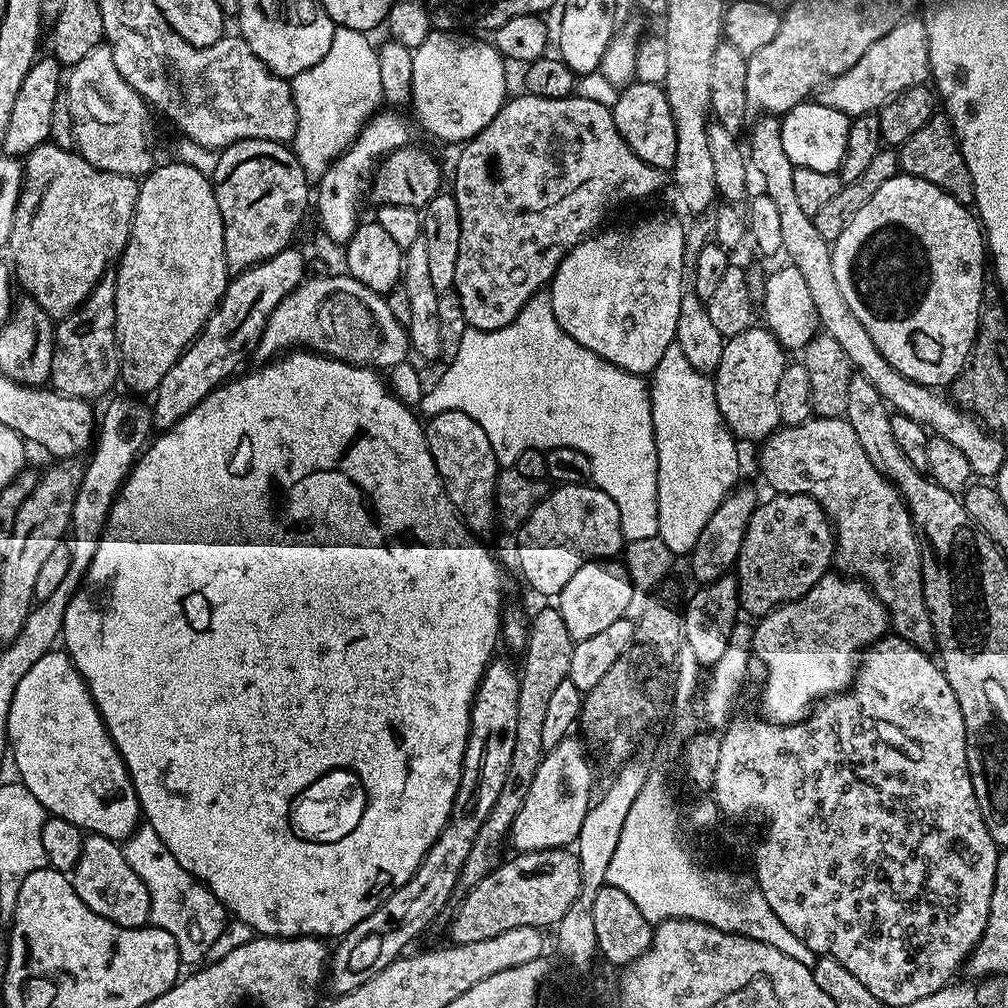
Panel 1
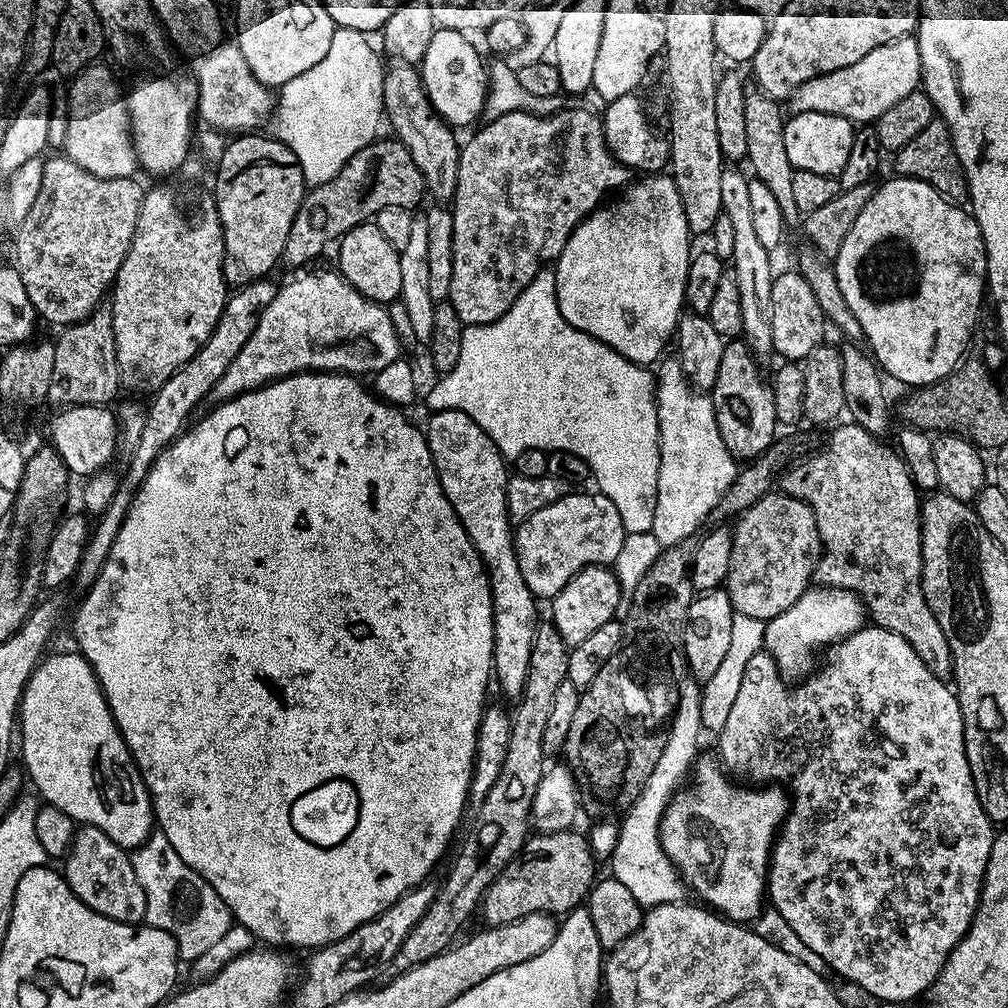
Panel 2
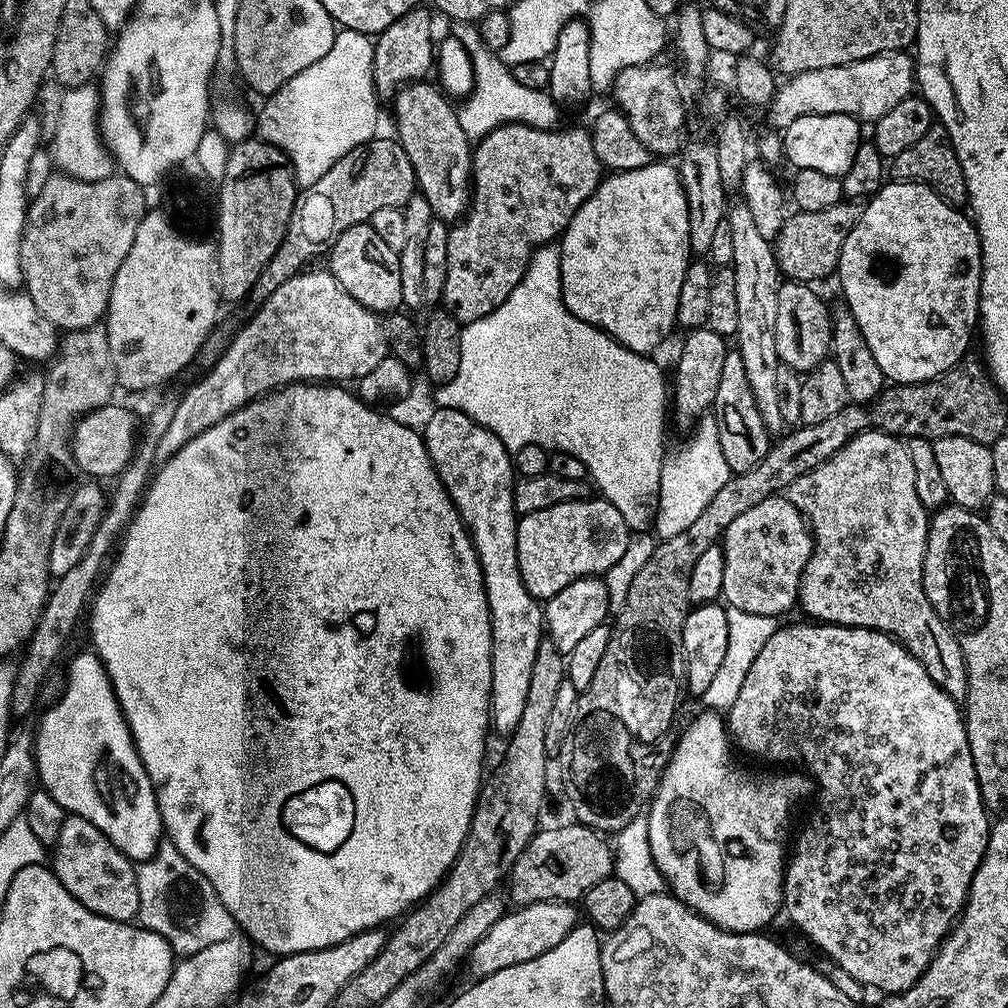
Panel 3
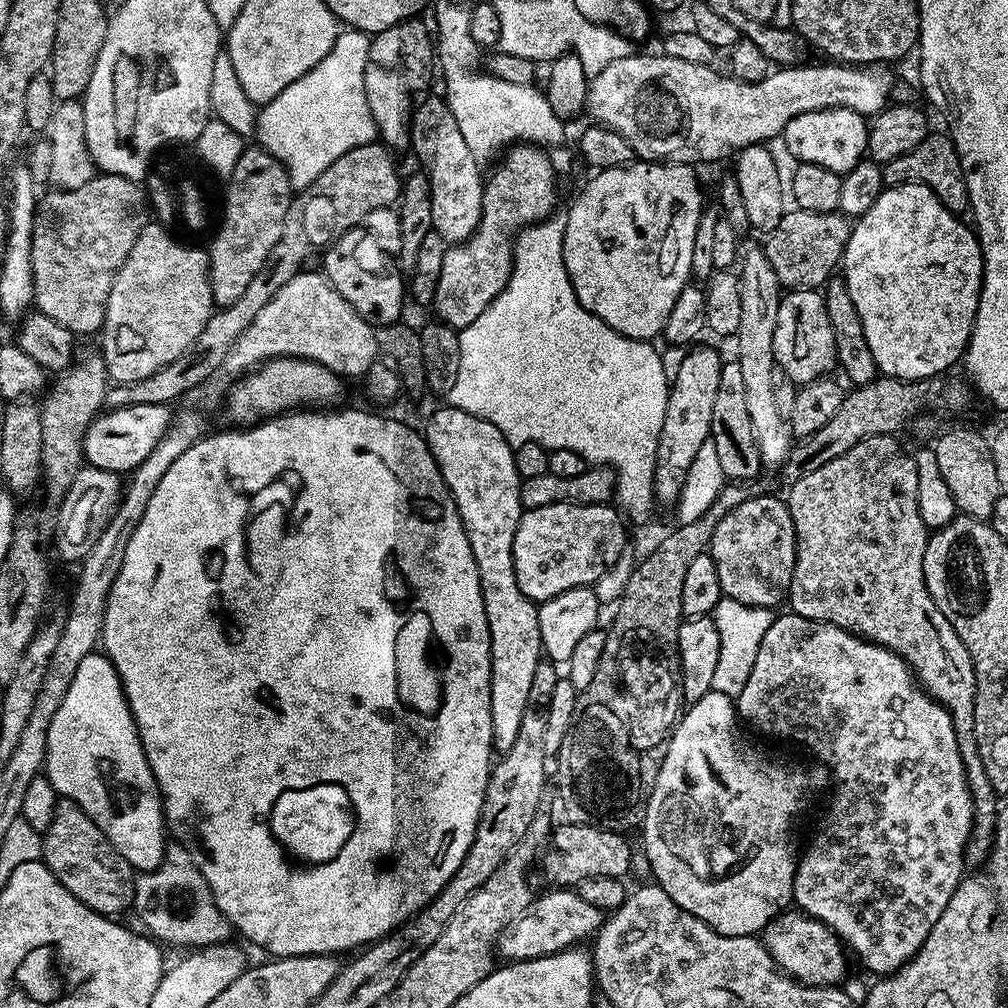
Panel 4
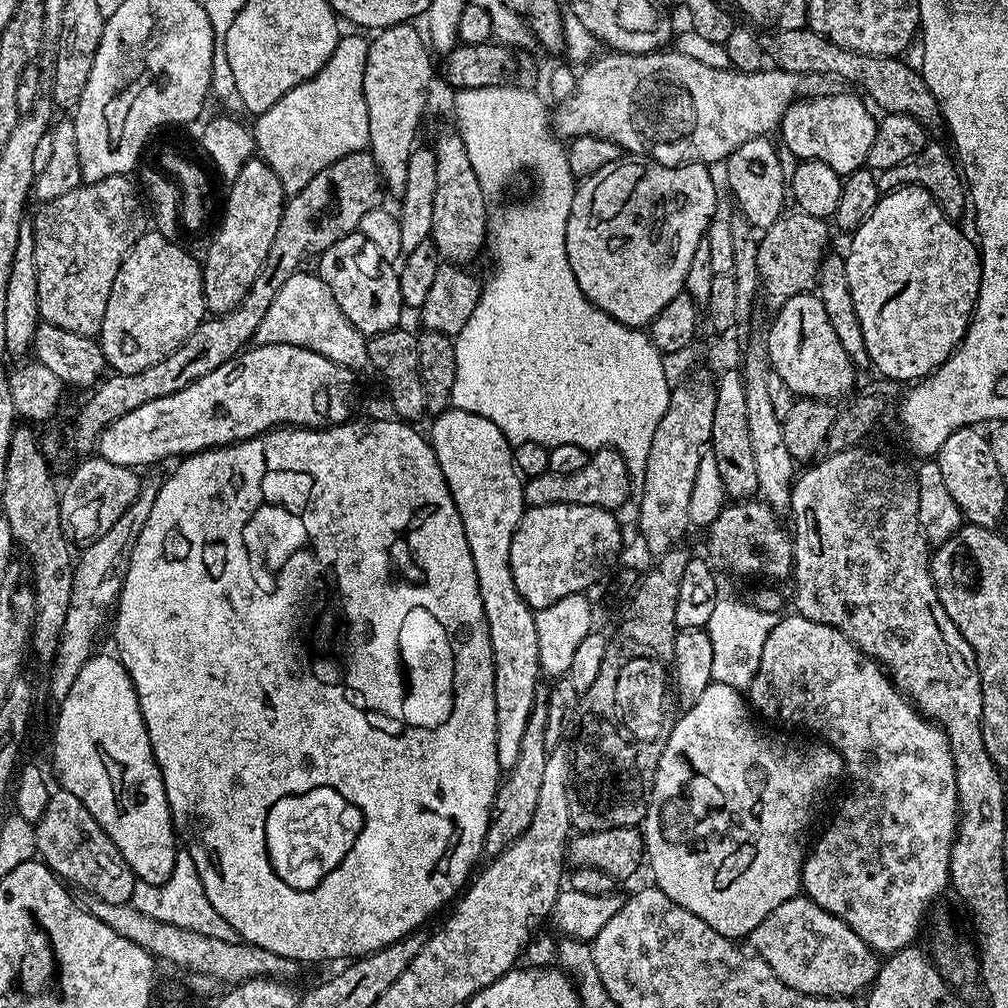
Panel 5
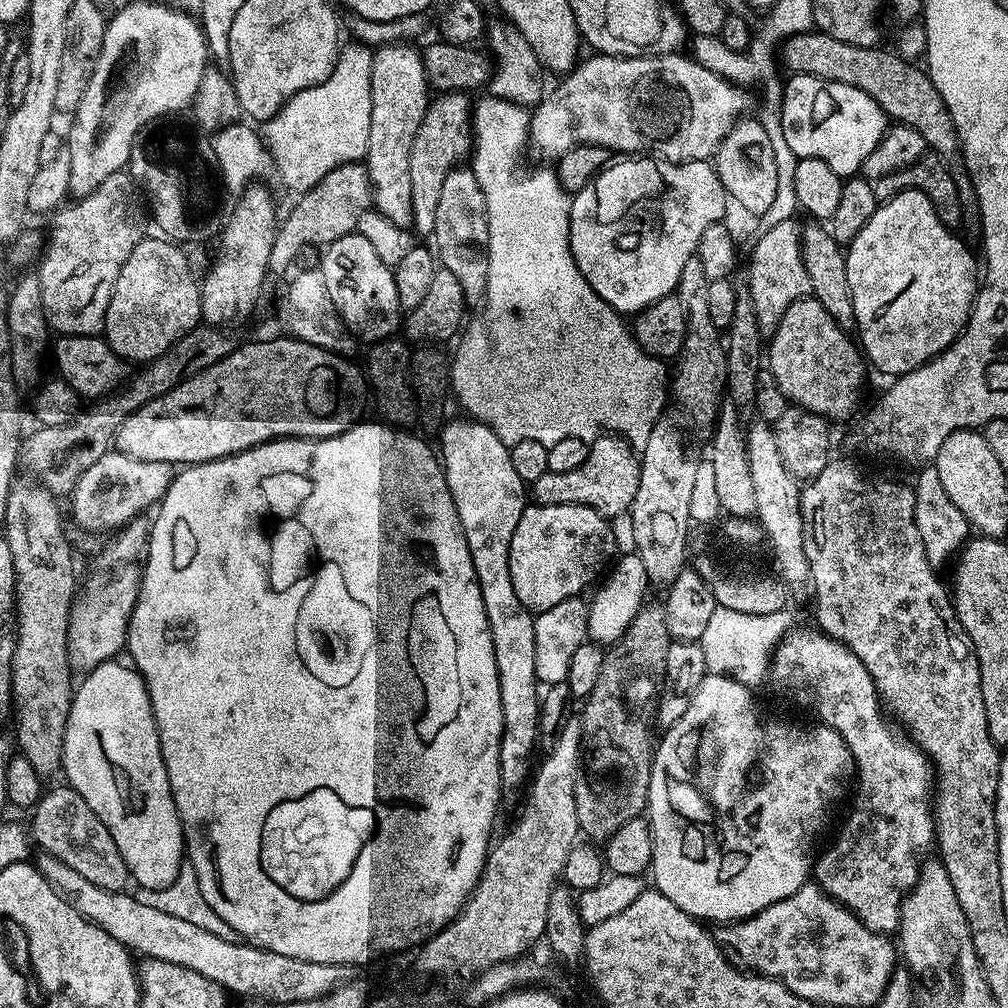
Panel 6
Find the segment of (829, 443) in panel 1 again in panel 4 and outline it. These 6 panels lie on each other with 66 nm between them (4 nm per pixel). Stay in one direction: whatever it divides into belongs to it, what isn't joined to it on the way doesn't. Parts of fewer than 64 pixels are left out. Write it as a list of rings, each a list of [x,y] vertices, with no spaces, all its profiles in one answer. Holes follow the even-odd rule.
[[[896,436],[866,438],[846,450],[846,454],[834,458],[834,462],[826,462],[826,466],[791,481],[786,503],[794,518],[796,565],[786,600],[791,611],[802,618],[833,624],[898,654],[908,663],[916,683],[948,711],[954,722],[968,789],[972,791],[972,833],[964,858],[969,865],[980,866],[992,849],[998,793],[990,786],[990,778],[986,778],[986,766],[982,766],[982,754],[978,754],[978,742],[974,738],[974,662],[946,614],[934,606],[930,590],[926,590],[922,558],[926,554],[930,529],[922,522],[922,514],[918,514],[916,461],[900,449],[898,441]]]

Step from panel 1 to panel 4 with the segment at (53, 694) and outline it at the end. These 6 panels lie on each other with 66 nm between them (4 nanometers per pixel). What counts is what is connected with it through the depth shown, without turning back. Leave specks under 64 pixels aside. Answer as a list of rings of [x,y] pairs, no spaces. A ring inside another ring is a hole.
[[[99,651],[82,658],[78,674],[74,674],[74,682],[70,682],[70,690],[66,690],[66,698],[62,698],[62,706],[50,722],[46,775],[56,786],[57,797],[73,800],[137,873],[153,872],[164,861],[166,821],[160,787],[150,770],[116,667]]]

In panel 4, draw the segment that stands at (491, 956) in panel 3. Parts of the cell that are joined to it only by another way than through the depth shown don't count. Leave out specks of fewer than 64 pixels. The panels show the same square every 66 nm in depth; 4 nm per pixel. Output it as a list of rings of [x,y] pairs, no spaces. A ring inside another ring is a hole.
[[[564,886],[548,891],[552,892],[545,896],[537,895],[530,907],[501,934],[496,942],[501,961],[533,960],[555,952],[567,952],[570,948],[583,945],[583,940],[591,941],[599,932],[606,916],[598,910],[598,906],[590,906],[590,902],[586,902],[579,891]]]

